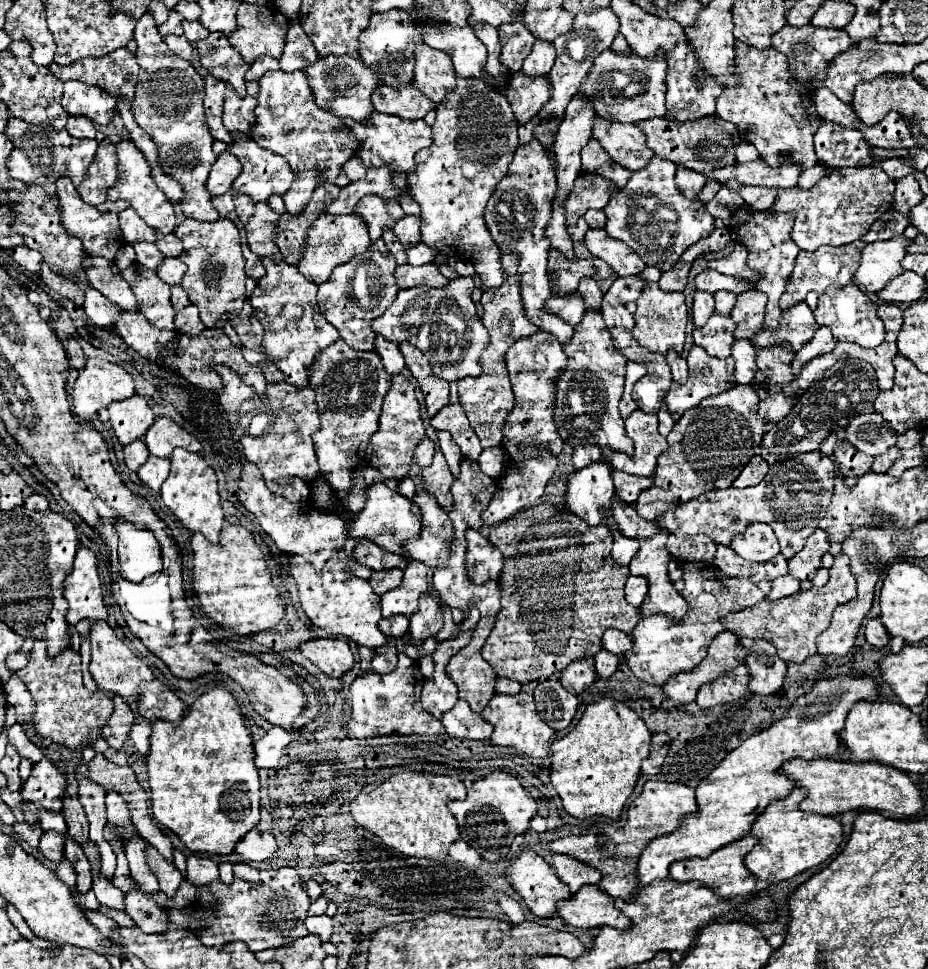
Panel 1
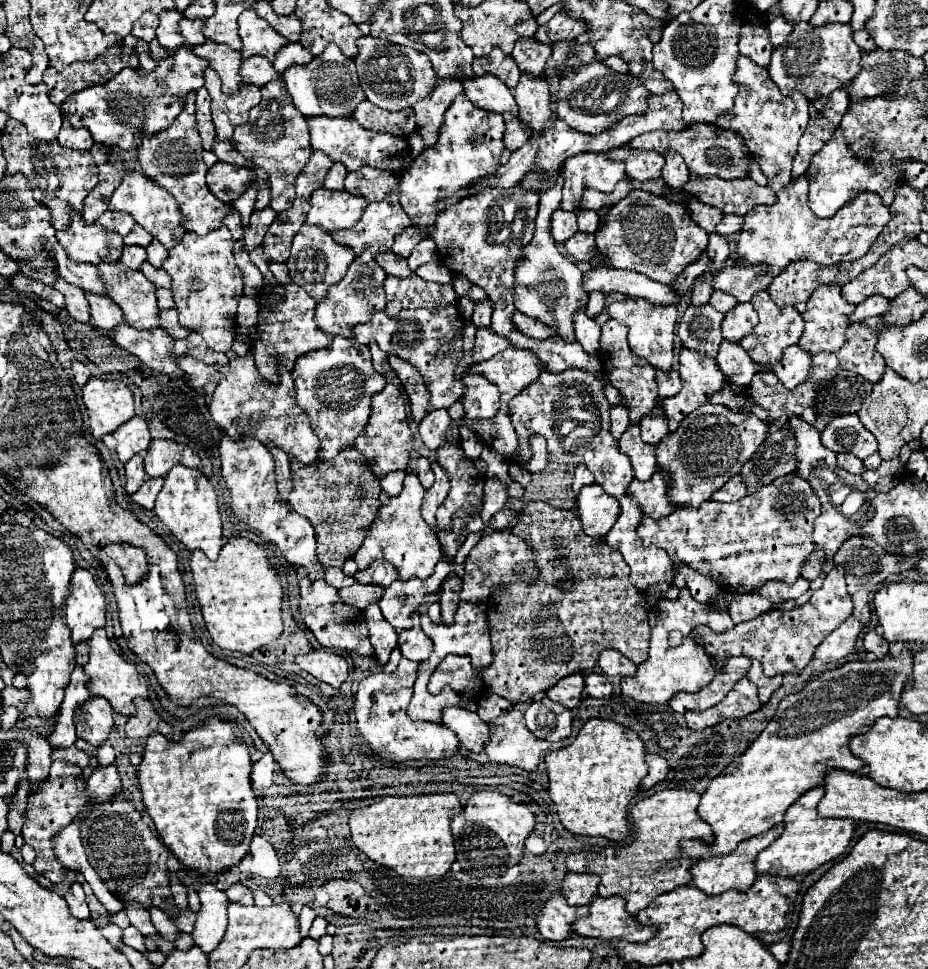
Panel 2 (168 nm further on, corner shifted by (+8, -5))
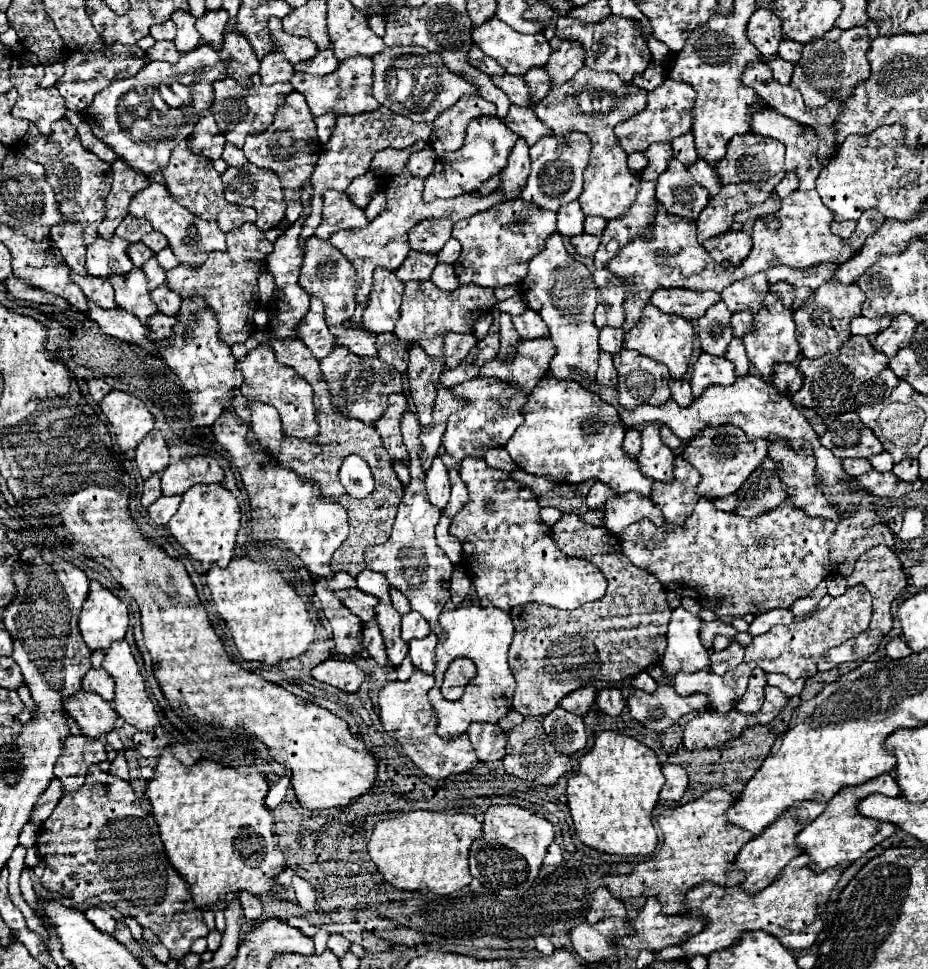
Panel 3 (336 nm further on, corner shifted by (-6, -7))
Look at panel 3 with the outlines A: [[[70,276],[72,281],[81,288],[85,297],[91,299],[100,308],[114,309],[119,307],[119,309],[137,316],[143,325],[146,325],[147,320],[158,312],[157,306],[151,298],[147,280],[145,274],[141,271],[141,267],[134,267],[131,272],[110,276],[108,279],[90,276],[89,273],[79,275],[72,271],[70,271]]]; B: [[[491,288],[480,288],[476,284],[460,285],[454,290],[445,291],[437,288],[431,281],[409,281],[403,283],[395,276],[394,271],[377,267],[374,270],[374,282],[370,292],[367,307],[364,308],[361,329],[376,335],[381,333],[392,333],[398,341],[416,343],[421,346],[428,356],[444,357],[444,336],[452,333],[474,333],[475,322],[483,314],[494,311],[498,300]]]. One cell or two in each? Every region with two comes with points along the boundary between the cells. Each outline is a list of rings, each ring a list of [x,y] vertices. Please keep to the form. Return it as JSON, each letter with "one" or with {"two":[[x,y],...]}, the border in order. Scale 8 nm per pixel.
{"A":{"two":[[108,278],[113,290],[114,301],[118,306]]},"B":{"two":[[404,283],[399,316],[394,324],[392,333]]}}

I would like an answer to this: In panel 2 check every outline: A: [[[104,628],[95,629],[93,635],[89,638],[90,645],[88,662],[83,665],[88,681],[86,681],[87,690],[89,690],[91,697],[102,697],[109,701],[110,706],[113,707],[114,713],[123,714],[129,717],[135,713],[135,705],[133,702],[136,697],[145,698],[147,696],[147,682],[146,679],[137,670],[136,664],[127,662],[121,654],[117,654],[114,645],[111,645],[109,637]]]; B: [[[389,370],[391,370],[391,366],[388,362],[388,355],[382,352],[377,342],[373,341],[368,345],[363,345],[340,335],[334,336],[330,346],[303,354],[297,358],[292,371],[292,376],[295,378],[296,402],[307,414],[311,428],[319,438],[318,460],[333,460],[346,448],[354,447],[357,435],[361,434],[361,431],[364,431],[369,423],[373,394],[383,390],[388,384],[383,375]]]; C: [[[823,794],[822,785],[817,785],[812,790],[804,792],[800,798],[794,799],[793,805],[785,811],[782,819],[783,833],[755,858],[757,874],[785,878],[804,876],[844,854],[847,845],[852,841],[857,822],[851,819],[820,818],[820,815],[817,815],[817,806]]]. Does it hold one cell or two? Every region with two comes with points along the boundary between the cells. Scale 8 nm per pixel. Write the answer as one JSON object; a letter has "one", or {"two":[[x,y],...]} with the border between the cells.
{"A":"one","B":{"two":[[368,345],[371,365],[382,375]]},"C":"one"}

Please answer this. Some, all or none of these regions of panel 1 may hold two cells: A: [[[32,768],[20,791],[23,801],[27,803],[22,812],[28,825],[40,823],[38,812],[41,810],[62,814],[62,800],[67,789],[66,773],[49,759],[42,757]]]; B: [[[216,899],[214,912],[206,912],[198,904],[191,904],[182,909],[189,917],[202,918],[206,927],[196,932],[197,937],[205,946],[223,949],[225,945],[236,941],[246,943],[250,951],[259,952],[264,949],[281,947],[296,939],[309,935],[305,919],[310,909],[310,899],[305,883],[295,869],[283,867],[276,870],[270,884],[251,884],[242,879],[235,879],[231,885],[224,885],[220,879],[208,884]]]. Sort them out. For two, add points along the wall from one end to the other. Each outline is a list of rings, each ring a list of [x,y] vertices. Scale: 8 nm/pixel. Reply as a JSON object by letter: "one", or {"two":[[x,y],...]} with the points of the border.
{"A":"one","B":"one"}

